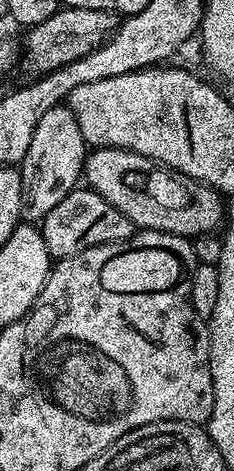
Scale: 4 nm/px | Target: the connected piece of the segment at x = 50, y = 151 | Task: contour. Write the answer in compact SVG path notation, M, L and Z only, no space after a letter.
M58 105L47 109L35 125L35 134L31 136L31 145L20 161L19 170L23 181L22 220L40 221L67 197L67 193L76 191L83 179L87 144L83 133L79 133L79 121L69 112L68 106Z

